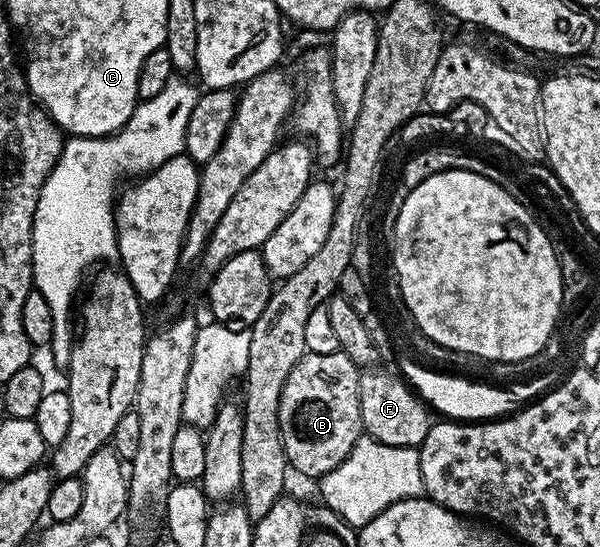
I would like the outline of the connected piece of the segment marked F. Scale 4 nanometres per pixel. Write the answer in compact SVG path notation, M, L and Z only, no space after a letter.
M370 368L359 373L362 428L369 437L375 438L380 444L396 448L417 448L430 431L431 411L426 402L397 373L394 374L385 374L382 368Z

